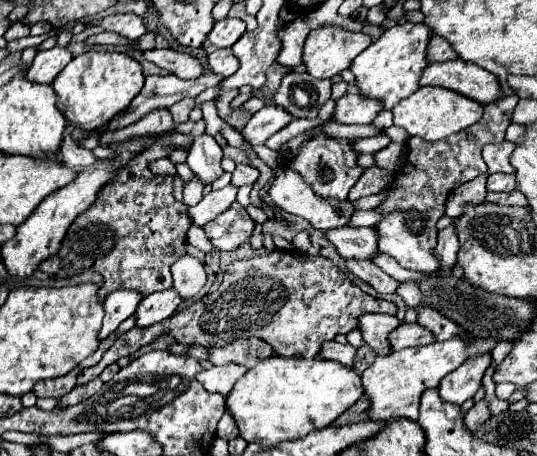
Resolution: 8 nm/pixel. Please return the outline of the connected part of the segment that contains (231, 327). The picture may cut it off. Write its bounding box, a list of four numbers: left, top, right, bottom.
[96,250,398,368]

